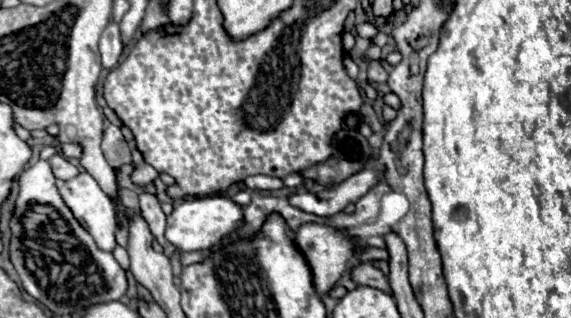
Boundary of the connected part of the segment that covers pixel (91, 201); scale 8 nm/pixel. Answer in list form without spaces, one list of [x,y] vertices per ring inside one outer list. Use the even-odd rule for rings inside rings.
[[[80,172],[60,188],[60,196],[74,212],[74,218],[92,234],[98,248],[112,252],[116,246],[114,232],[118,226],[116,210],[98,182],[88,172]]]

